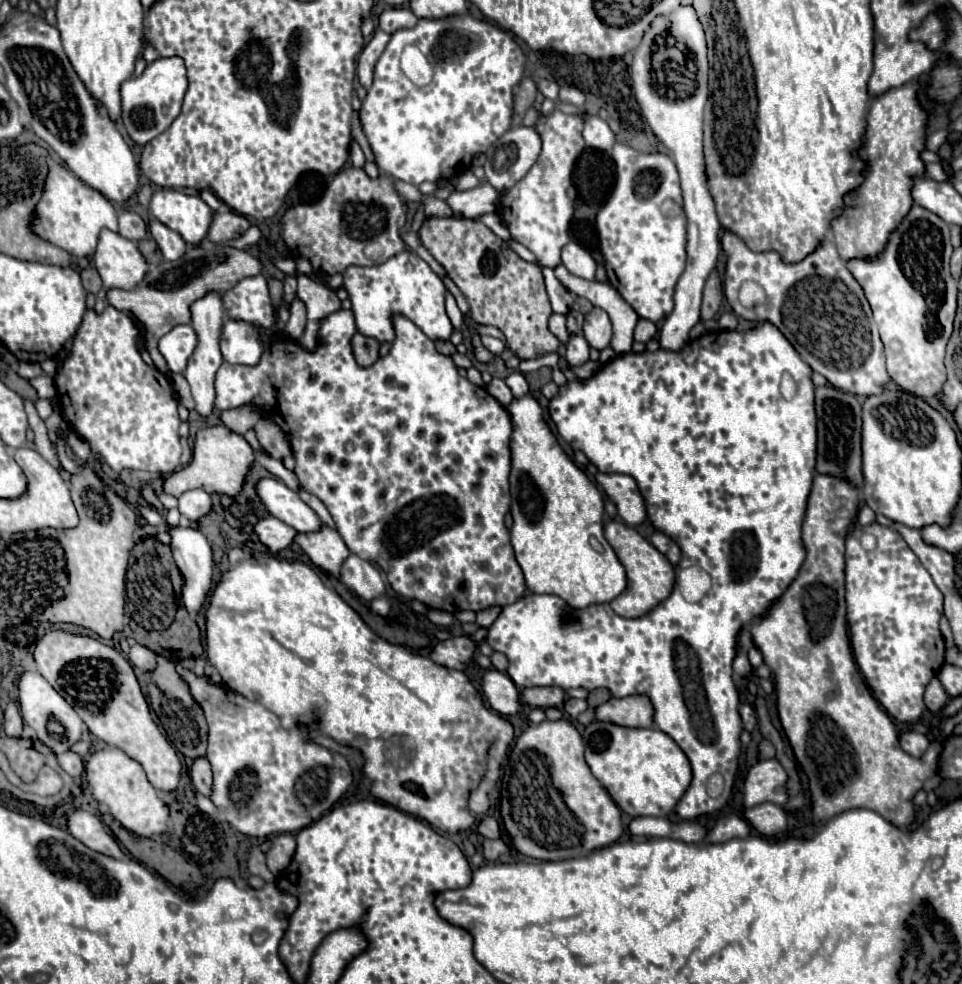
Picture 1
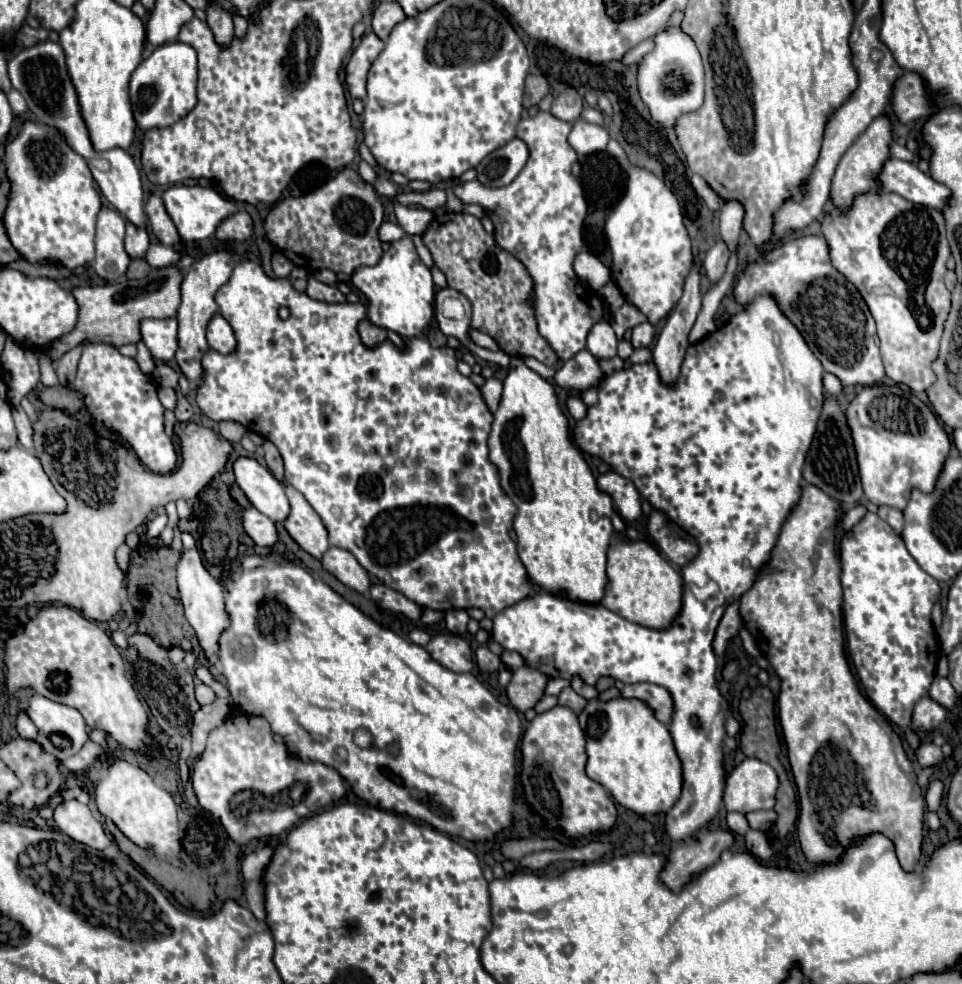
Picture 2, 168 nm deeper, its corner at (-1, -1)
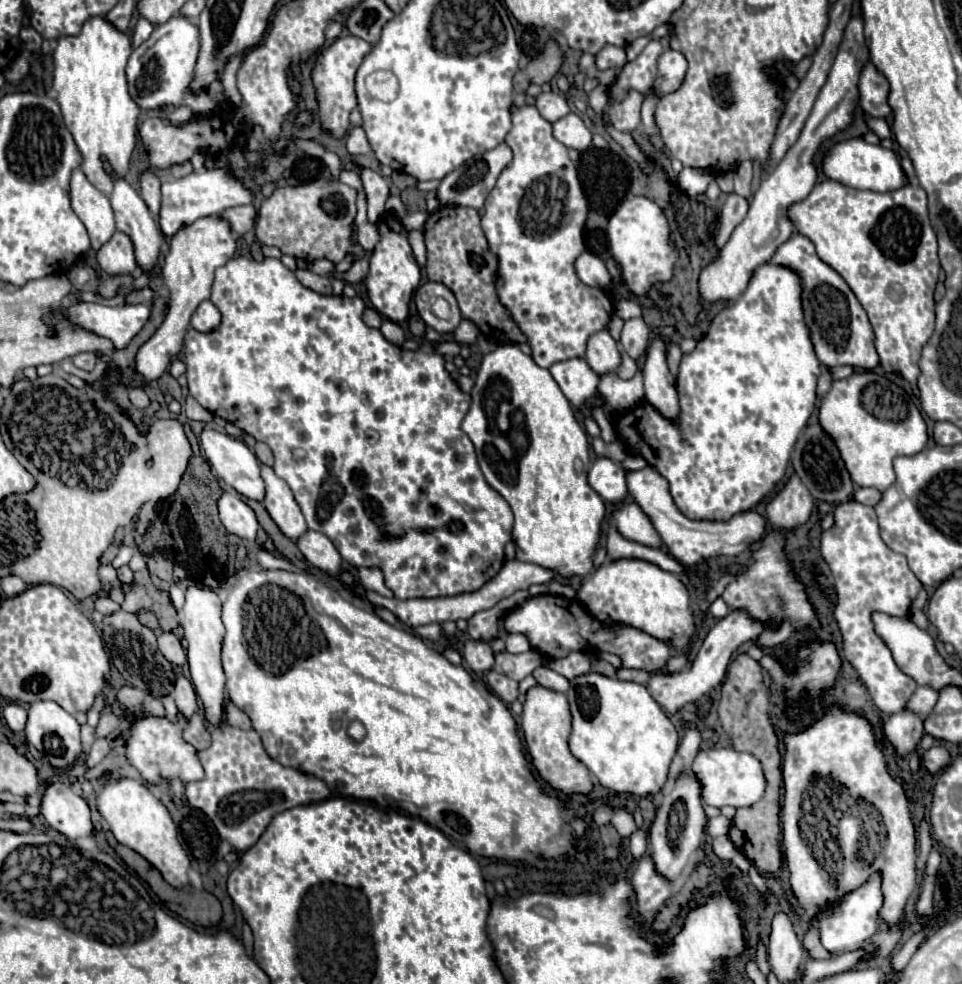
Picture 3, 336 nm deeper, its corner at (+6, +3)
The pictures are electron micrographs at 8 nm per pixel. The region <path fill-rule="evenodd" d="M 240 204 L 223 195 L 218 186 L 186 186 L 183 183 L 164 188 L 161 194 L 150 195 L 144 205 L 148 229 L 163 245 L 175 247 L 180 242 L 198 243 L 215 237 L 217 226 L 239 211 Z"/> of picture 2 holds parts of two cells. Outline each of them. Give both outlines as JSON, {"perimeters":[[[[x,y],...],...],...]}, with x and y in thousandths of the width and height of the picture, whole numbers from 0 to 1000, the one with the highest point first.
{"perimeters":[[[[190,186],[177,188],[170,191],[166,197],[170,204],[172,211],[185,233],[188,246],[206,247],[208,245],[219,244],[223,241],[226,230],[237,220],[241,220],[248,214],[249,207],[232,198],[227,189],[193,189]]],[[[156,198],[151,204],[150,214],[153,217],[154,233],[162,240],[162,243],[173,251],[183,252],[185,250],[183,246],[187,248],[188,241],[172,211],[167,198]]]]}

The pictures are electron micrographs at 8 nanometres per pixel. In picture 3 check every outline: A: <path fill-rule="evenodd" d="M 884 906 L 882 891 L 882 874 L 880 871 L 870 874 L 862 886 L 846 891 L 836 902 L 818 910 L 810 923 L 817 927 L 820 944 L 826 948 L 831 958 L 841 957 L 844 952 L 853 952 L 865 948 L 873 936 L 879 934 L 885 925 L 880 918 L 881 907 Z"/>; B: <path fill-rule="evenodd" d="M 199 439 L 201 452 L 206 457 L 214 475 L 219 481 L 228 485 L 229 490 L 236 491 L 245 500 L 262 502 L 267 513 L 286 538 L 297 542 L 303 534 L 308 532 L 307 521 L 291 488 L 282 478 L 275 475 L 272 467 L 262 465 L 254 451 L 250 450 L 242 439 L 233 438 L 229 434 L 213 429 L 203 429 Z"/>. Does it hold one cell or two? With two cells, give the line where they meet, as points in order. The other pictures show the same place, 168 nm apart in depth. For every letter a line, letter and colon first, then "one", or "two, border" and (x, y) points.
A: one
B: two, border (261, 464), (260, 475), (265, 486), (263, 502)

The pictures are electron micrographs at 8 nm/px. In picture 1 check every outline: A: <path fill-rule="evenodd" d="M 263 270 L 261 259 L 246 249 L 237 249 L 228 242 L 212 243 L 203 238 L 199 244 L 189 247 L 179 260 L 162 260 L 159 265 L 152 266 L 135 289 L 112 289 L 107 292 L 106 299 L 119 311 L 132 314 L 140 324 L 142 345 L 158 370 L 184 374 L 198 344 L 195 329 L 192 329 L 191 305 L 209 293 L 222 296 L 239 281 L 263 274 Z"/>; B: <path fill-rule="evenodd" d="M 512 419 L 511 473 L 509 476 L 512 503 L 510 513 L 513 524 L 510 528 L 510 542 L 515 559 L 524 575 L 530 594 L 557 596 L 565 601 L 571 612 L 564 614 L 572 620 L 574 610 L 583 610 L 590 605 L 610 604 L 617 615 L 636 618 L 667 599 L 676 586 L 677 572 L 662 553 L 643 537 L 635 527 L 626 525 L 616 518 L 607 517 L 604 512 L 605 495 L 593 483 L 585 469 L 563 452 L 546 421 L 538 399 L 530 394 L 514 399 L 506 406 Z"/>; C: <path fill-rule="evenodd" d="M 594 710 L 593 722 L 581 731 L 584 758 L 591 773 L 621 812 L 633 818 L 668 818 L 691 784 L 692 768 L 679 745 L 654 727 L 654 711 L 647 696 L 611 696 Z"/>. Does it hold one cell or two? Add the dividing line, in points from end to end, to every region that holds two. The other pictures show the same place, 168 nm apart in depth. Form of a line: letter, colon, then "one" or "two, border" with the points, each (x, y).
A: two, border (191, 324), (181, 323), (173, 326), (157, 342), (157, 351), (165, 361), (168, 370)
B: two, border (605, 518), (603, 522), (603, 536), (624, 568), (626, 579), (624, 589), (609, 603)
C: two, border (593, 722), (605, 721), (621, 726), (653, 727)

